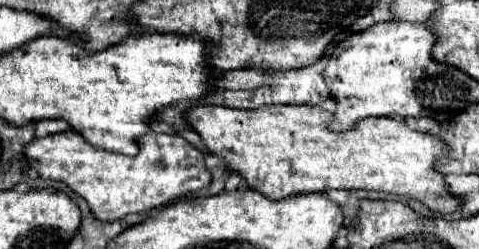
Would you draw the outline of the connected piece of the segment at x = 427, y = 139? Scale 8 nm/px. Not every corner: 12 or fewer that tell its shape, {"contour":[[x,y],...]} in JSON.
{"contour":[[289,104],[193,106],[207,150],[271,200],[379,190],[455,214],[439,136]]}

